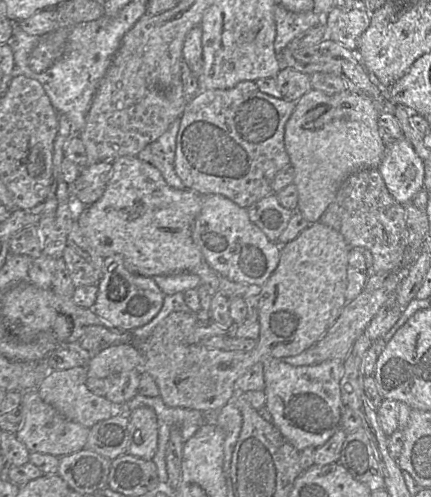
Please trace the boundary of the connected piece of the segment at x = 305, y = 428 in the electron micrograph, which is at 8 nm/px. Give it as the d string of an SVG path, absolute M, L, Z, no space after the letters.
M269 359L263 365L266 409L272 416L273 424L296 449L318 448L341 429L345 409L340 390L344 361L293 366L282 359Z

